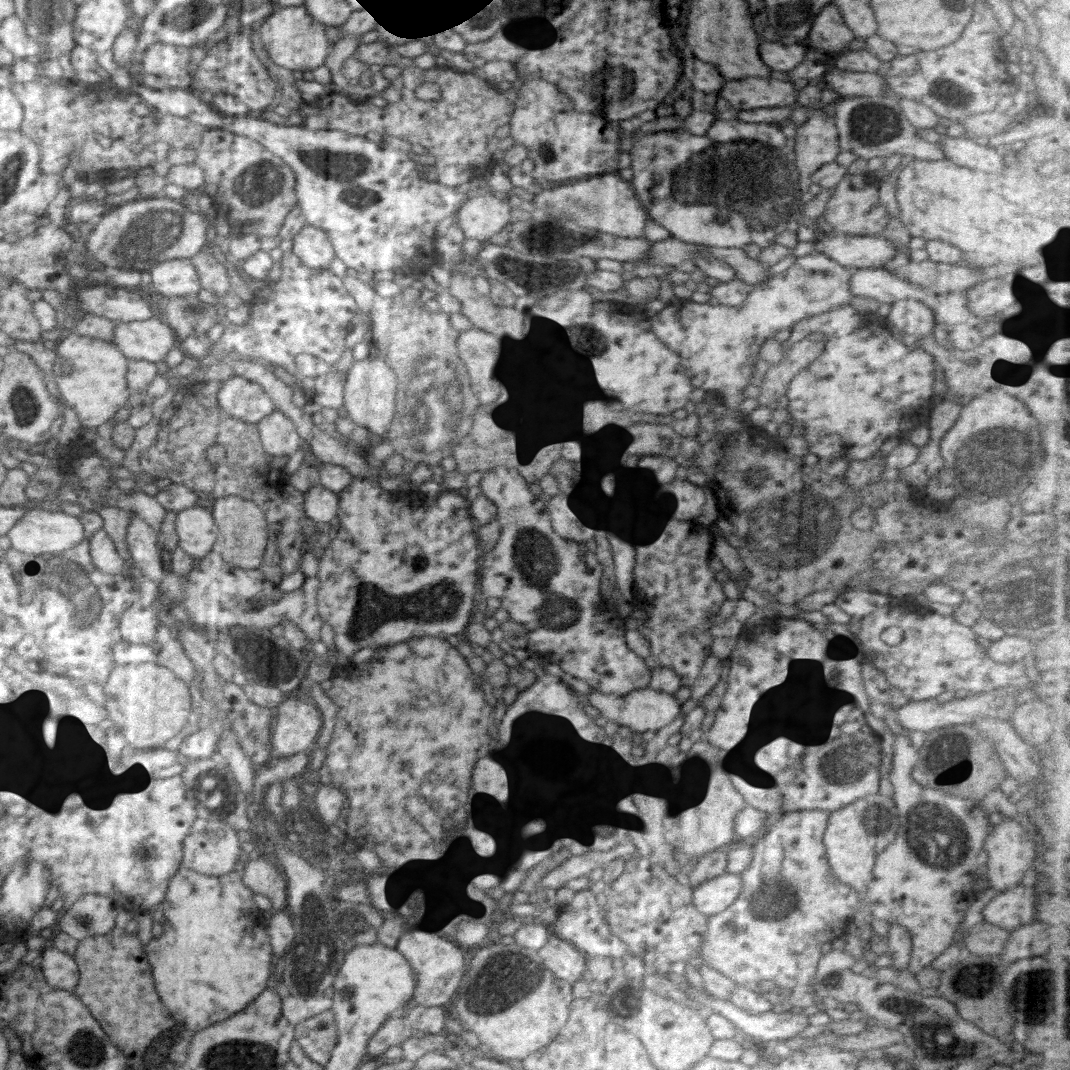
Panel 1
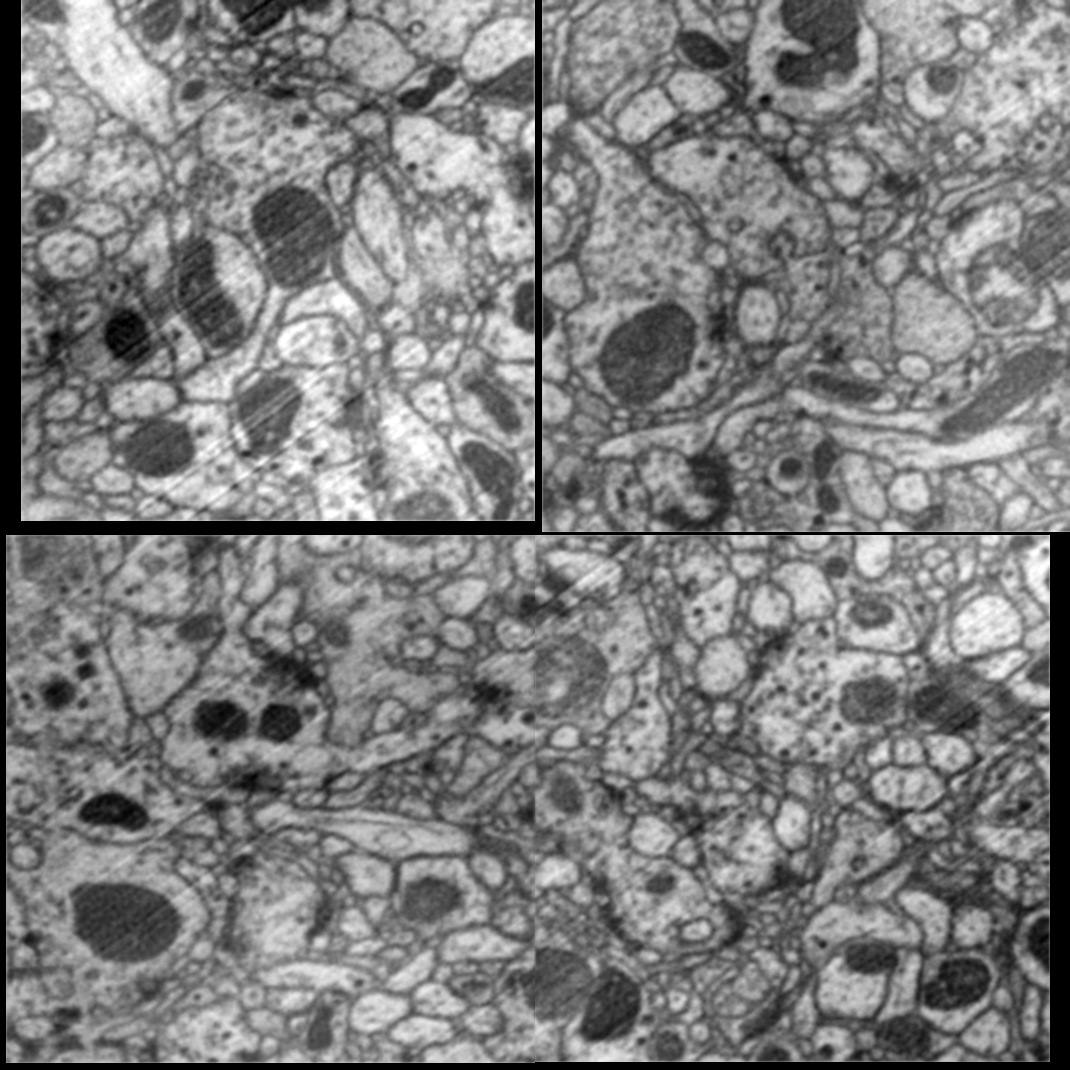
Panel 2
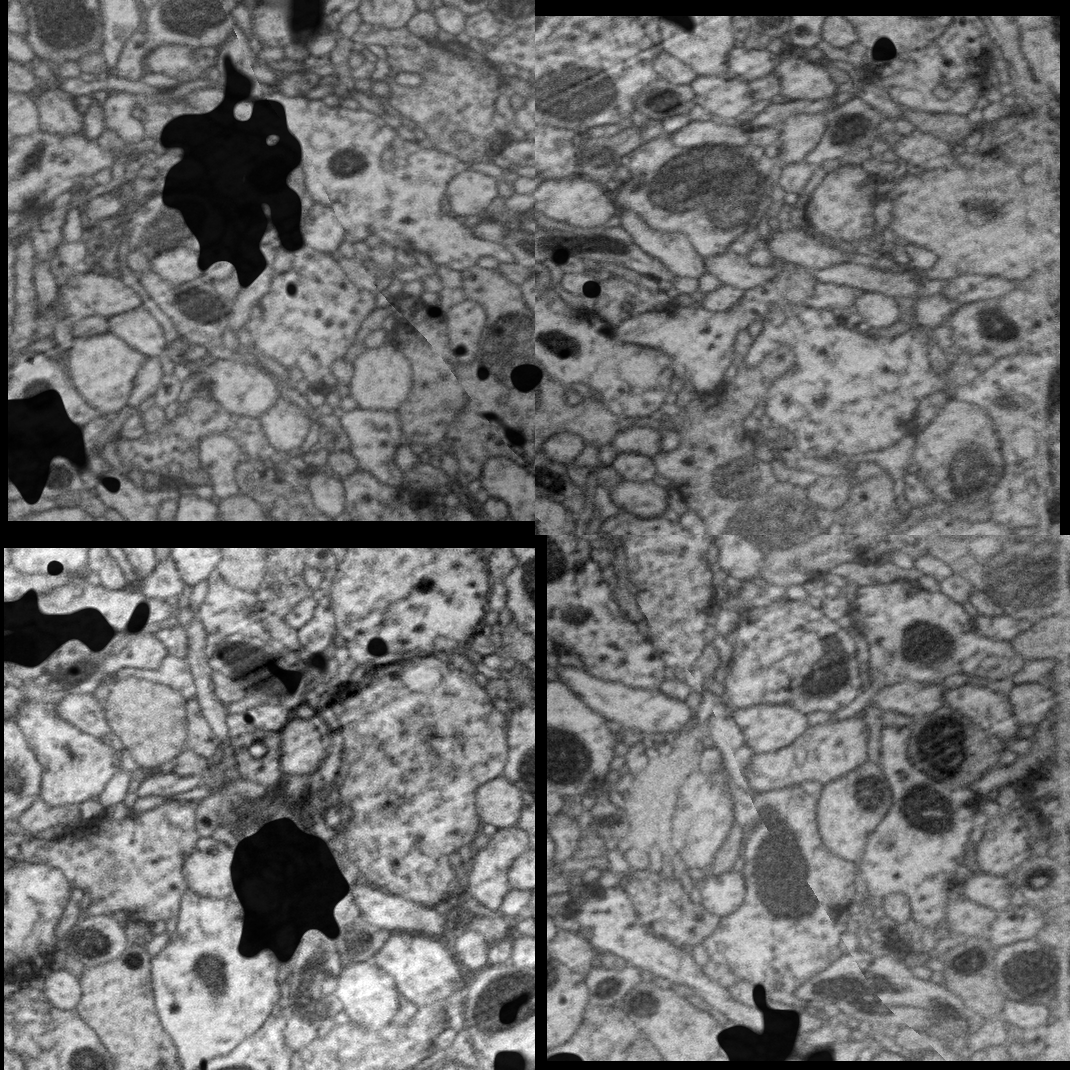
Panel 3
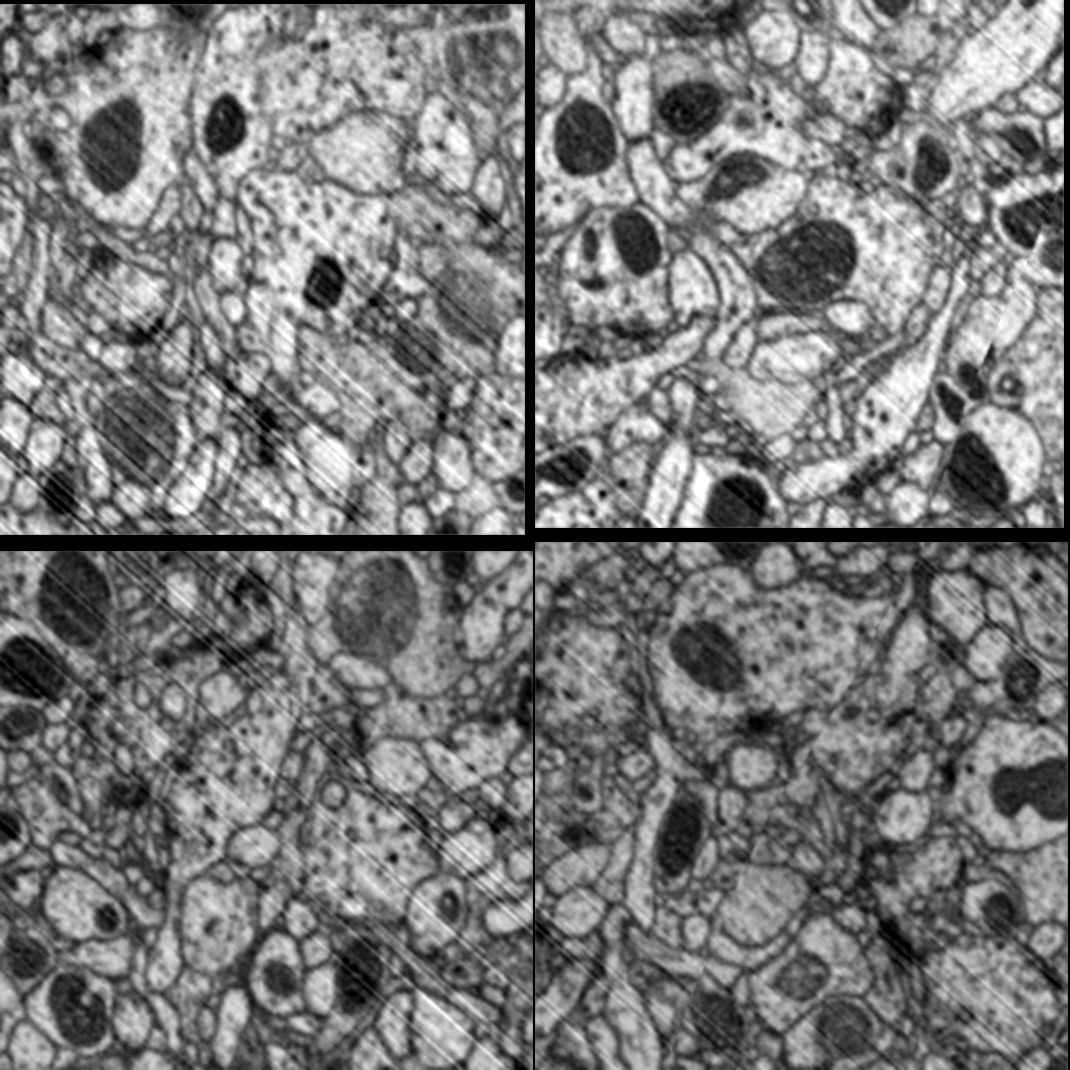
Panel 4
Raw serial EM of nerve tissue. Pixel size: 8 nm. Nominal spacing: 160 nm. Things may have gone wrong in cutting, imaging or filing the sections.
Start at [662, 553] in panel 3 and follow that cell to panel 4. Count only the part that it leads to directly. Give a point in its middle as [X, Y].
[582, 396]

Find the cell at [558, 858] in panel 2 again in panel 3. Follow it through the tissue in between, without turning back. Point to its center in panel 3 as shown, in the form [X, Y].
[579, 202]

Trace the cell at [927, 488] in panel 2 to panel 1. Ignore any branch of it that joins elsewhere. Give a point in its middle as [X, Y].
[197, 528]

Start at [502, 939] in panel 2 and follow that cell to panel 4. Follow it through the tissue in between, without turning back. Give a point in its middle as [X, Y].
[99, 487]

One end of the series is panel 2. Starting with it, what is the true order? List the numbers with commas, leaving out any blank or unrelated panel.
2, 4, 3, 1

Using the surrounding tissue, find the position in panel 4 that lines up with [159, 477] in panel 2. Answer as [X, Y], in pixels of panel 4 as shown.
[556, 144]

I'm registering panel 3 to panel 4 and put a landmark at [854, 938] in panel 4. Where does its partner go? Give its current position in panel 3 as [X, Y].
[87, 796]

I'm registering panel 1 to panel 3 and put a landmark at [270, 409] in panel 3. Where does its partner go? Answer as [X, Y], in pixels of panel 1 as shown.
[255, 413]

